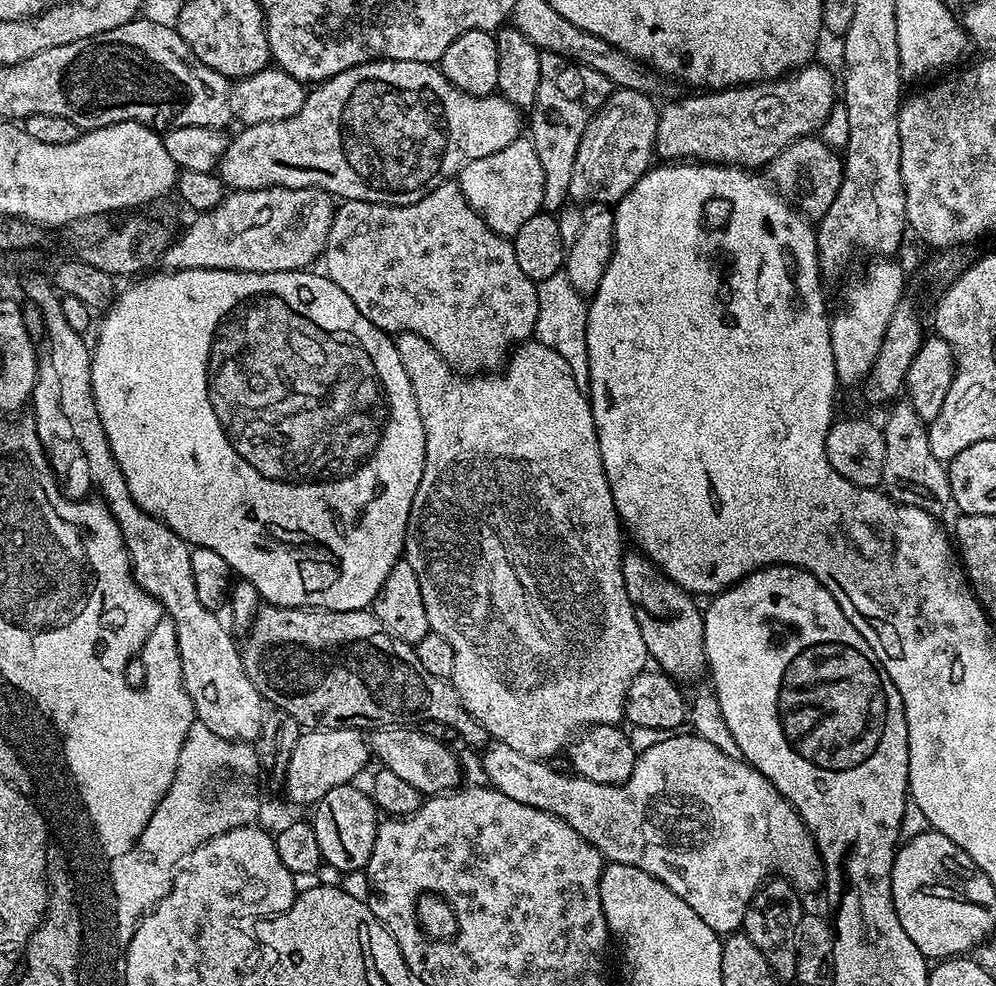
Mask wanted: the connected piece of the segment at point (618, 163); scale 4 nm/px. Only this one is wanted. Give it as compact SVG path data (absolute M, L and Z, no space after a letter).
M616 88L612 96L598 110L596 117L586 126L582 142L578 144L578 154L574 157L574 171L570 178L569 197L581 205L607 204L615 206L648 171L654 160L656 131L660 113L653 97L641 92L631 92L625 88Z

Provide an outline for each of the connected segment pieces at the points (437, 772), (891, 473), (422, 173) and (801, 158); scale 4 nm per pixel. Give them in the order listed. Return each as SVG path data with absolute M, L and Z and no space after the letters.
M380 726L372 734L373 736L370 736L371 755L375 759L377 756L383 767L394 770L398 778L410 782L410 786L414 786L414 790L418 790L421 794L447 792L461 783L459 782L460 764L445 741L430 738L416 726Z
M904 398L897 399L888 410L888 421L882 424L886 442L886 462L882 466L883 491L899 504L909 504L915 508L925 507L929 503L927 500L951 501L948 470L945 461L934 458L930 450L925 421L914 414L914 406L910 406Z
M369 60L368 63L359 64L350 70L342 70L342 74L334 74L328 80L321 80L307 93L301 110L293 117L241 127L241 132L229 139L228 149L218 165L218 175L229 189L238 192L253 192L259 188L320 188L329 196L339 198L341 201L365 200L379 204L413 204L426 198L426 194L430 194L438 186L449 183L467 164L474 162L474 158L498 154L498 150L506 150L510 142L521 139L520 116L521 109L514 107L509 100L499 94L475 96L458 90L458 86L450 83L436 64L405 60Z
M816 134L804 136L786 146L786 150L779 152L767 165L766 172L774 181L776 191L796 211L803 212L809 218L819 218L826 214L826 210L830 210L830 202L834 202L838 186L844 180L841 157Z

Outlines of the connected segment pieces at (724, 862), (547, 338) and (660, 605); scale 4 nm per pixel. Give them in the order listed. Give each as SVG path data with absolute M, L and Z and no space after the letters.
M680 734L665 735L660 738L657 744L650 745L645 752L641 751L636 757L636 765L630 778L626 778L624 784L599 784L598 782L590 782L585 776L554 774L554 770L550 770L547 762L532 760L529 756L518 754L518 750L510 750L510 746L499 742L483 749L484 772L488 775L487 783L491 787L497 788L502 794L506 794L506 798L514 798L514 802L526 802L526 806L534 806L538 810L553 812L558 818L562 818L562 822L566 822L574 830L578 830L578 834L582 834L582 838L586 838L586 842L591 848L600 851L605 861L634 866L638 870L658 878L670 890L674 890L674 894L678 894L678 898L682 898L682 902L686 902L686 906L690 906L690 910L694 910L694 914L698 914L698 918L702 918L702 922L706 922L706 926L710 926L710 930L714 930L718 934L731 934L743 925L744 912L748 908L748 903L755 897L756 889L769 878L776 877L787 880L801 894L812 892L816 887L819 889L824 878L824 870L820 862L816 841L812 839L812 833L808 831L808 827L804 825L791 802L782 798L782 794L778 794L775 786L757 768L752 767L743 759L730 758L730 754L724 754L722 750L718 750L718 746L714 746L714 742L706 742L706 738L695 734L676 735Z
M562 270L537 283L538 322L535 339L557 351L570 365L578 390L587 393L589 388L589 347L586 343L588 307L585 297L574 289L570 278Z
M639 550L625 551L622 558L622 582L626 582L626 594L630 598L630 606L634 610L638 630L642 630L642 642L646 642L651 663L665 676L670 676L677 682L699 681L703 677L700 675L705 675L708 659L704 649L704 613L701 605L698 606L692 601L695 600L693 593L678 586L654 561L649 560Z

